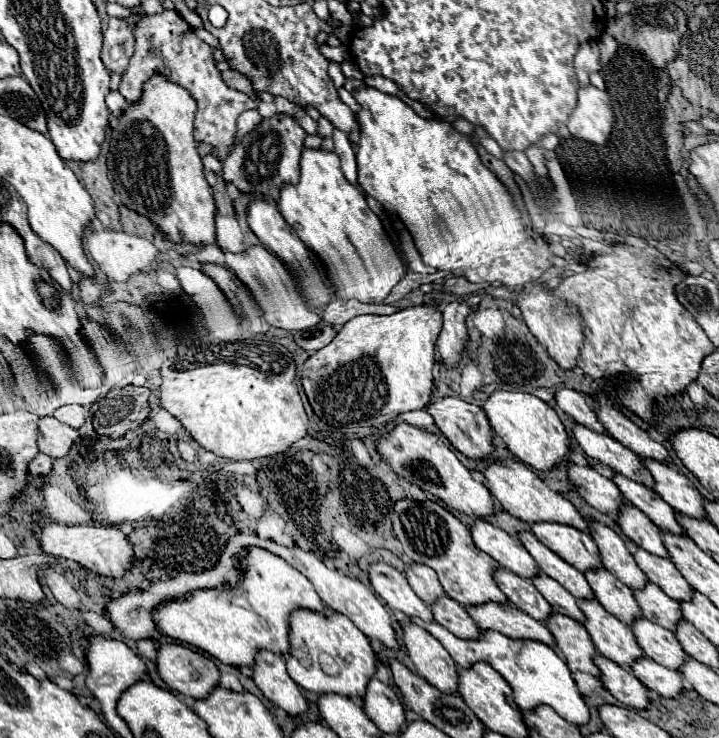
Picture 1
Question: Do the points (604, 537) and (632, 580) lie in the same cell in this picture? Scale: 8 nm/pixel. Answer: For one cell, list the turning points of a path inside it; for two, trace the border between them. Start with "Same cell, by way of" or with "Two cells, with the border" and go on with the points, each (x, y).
Same cell, by way of (615, 559)

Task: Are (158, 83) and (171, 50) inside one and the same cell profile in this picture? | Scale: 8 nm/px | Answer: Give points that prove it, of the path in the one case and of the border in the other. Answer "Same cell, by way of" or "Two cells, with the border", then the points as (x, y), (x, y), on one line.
Two cells, with the border (129, 103), (137, 102), (140, 99), (144, 82), (154, 72), (161, 72), (172, 82), (184, 86), (184, 88), (190, 91), (193, 99), (195, 99)

